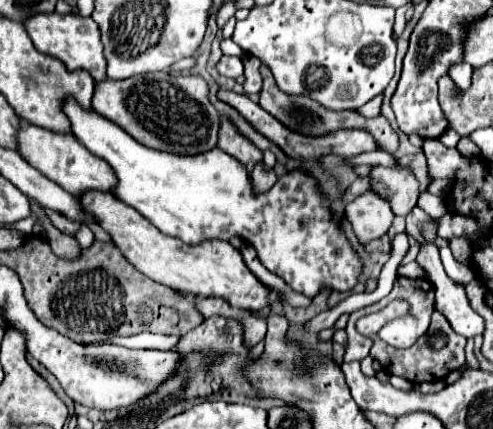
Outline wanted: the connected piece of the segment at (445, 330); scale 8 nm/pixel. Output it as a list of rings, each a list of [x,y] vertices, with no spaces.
[[[435,311],[429,331],[425,335],[421,335],[413,347],[395,349],[395,347],[375,339],[373,349],[371,349],[371,357],[381,363],[383,371],[387,371],[391,375],[401,375],[401,377],[409,379],[411,383],[423,383],[423,381],[445,379],[451,371],[463,367],[465,365],[465,351],[463,349],[465,349],[465,339],[451,329],[449,321],[439,311]]]

